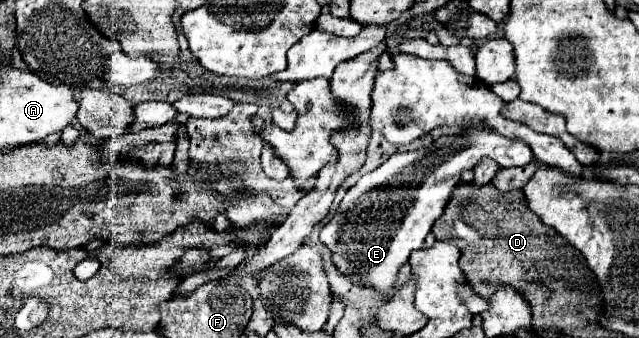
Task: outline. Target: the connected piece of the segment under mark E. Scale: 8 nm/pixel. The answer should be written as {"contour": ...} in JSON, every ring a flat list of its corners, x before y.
{"contour":[[479,125,455,137,441,137,429,147,397,153,379,169,363,175,347,189,333,219,319,233,319,241,331,249,337,271,345,273,353,283,371,287,381,297,391,297,399,269,407,263,413,249,423,247,433,223,443,215,453,187,461,183,461,171,473,169,481,157,497,161,499,167,527,165,533,161,527,143,505,139]]}

